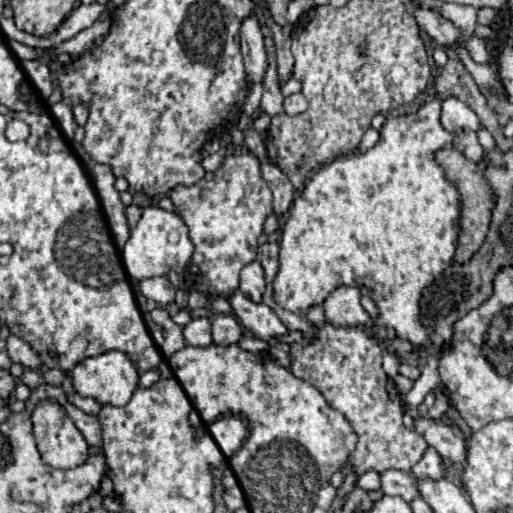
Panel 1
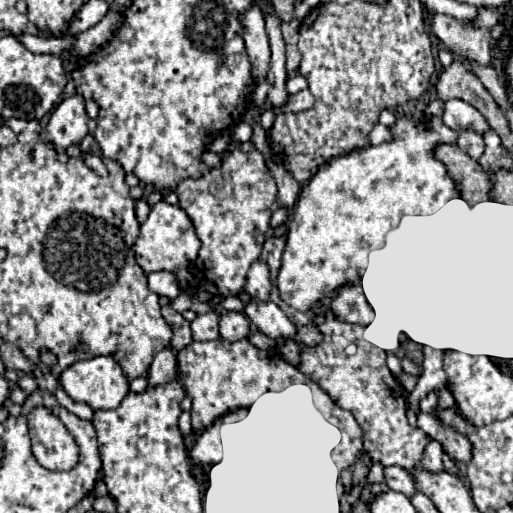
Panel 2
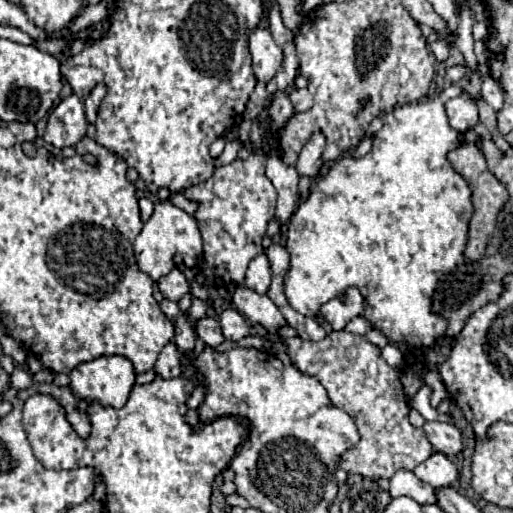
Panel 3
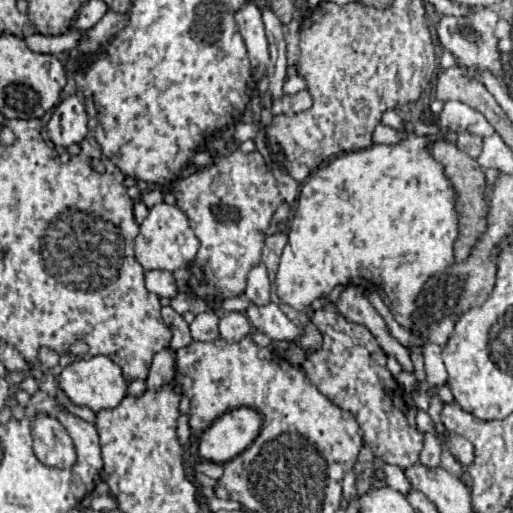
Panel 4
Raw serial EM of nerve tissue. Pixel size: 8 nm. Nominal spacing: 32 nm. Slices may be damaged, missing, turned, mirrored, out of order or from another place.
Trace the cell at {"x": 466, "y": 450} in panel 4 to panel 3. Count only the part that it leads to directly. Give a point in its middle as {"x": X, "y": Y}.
{"x": 446, "y": 438}

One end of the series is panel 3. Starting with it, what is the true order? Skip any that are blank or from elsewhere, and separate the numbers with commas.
3, 1, 2, 4

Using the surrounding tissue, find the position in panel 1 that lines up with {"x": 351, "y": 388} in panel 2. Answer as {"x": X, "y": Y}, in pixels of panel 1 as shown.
{"x": 346, "y": 391}

